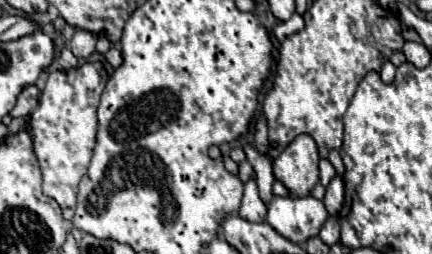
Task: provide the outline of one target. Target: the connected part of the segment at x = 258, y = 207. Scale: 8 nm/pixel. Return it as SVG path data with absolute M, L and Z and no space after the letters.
M250 178L246 182L244 198L242 198L242 206L240 206L238 214L250 222L264 222L266 220L266 204L258 196L258 186L256 186L254 178Z

